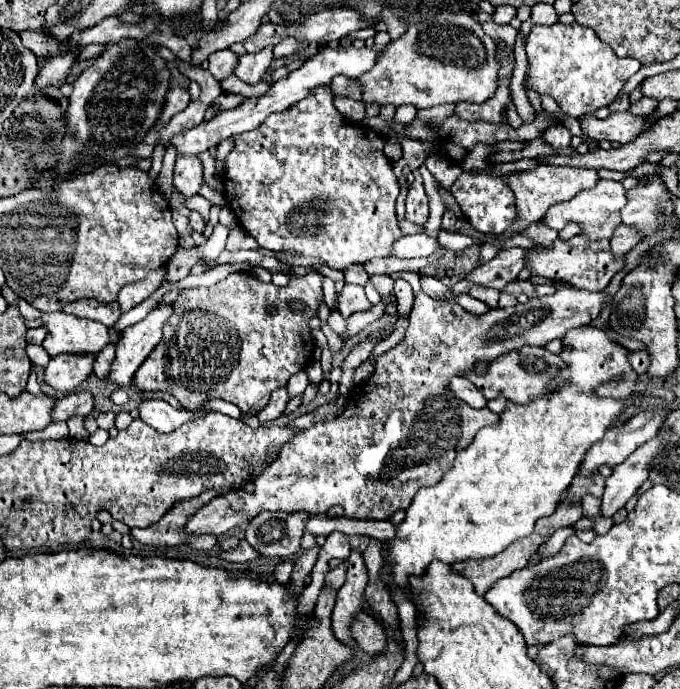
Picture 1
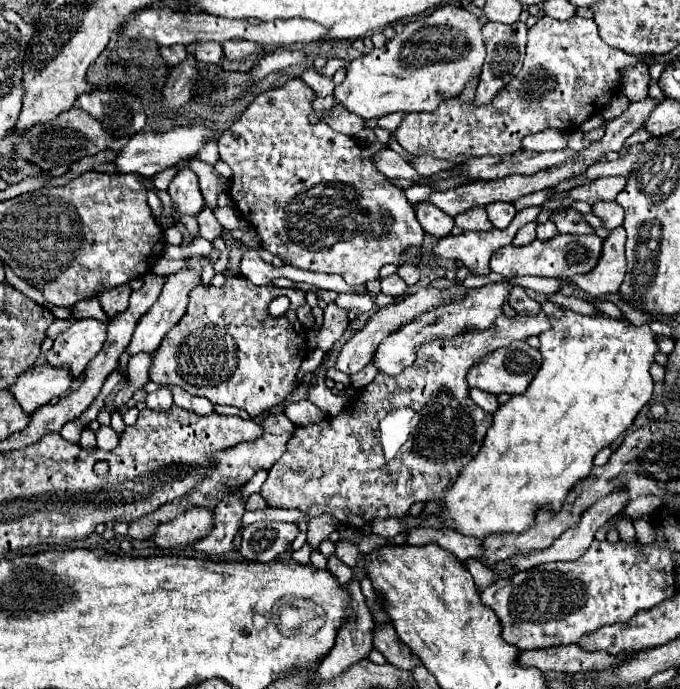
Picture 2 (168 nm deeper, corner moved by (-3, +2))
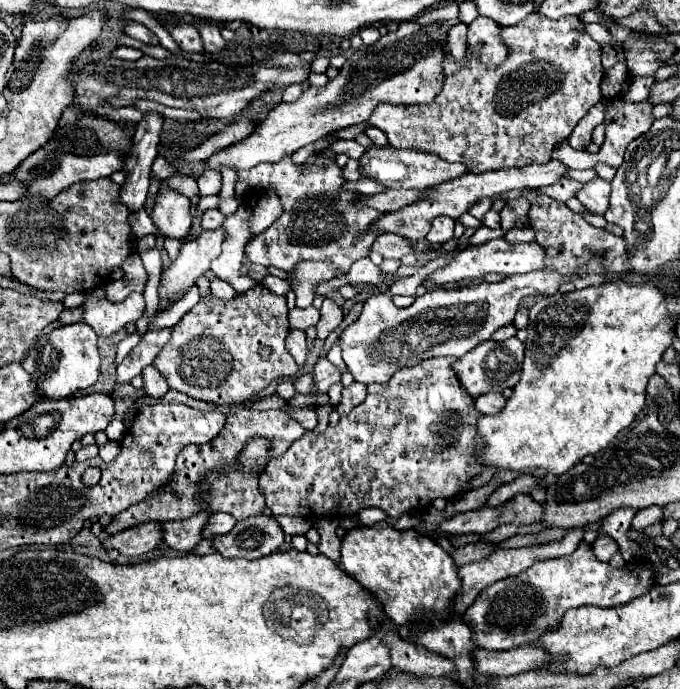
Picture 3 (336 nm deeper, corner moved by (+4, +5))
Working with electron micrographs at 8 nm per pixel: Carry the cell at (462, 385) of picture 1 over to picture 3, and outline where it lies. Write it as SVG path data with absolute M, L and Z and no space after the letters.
M490 392L486 396L478 396L476 398L476 408L482 412L482 414L494 414L494 412L500 412L506 404L506 398L498 392Z

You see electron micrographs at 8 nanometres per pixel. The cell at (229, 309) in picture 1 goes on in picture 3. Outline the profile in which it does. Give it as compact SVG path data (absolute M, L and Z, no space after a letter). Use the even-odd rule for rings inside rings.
M262 284L230 302L210 294L206 304L196 304L172 328L172 336L160 356L156 356L154 366L172 390L194 400L220 406L242 404L258 396L272 380L290 378L298 372L298 364L284 346L288 330L286 298L272 294ZM264 346L270 348L268 358L260 356L260 348Z

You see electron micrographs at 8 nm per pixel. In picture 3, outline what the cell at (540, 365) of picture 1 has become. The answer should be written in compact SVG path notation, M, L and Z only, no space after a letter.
M514 336L504 342L488 340L484 344L478 344L472 352L468 352L468 356L456 360L452 364L452 370L456 370L456 378L468 390L468 394L476 398L486 392L502 392L506 388L514 388L520 380L522 360L524 360L524 344Z

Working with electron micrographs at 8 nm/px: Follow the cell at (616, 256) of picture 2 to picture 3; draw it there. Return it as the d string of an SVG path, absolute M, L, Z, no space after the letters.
M592 258L588 266L584 266L580 272L574 274L560 274L542 268L520 276L508 276L504 282L498 284L482 282L458 290L436 288L426 292L424 296L418 296L416 302L408 308L396 308L388 292L370 296L364 302L360 318L352 322L348 328L344 328L338 336L342 358L354 380L362 384L372 384L372 382L386 384L396 370L414 366L420 360L436 356L462 358L480 342L490 340L490 336L498 328L512 324L518 304L524 296L536 296L536 294L552 296L558 292L558 286L562 282L574 282L576 278L594 276L604 280L606 272L600 266L600 262L602 262L600 258L598 260Z

